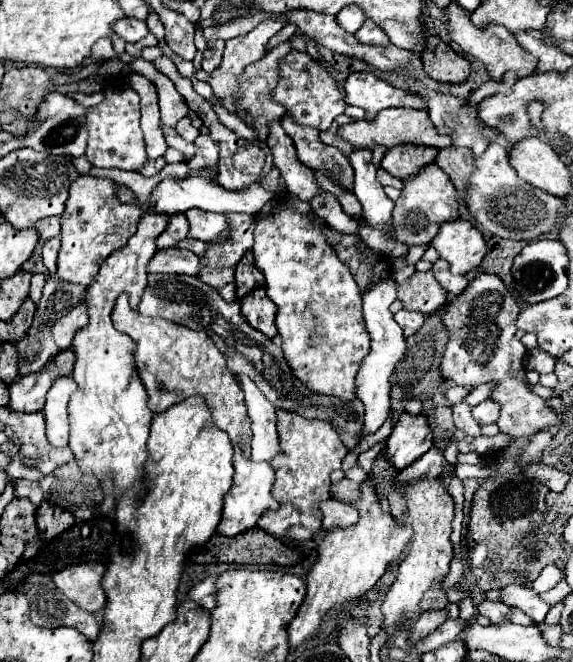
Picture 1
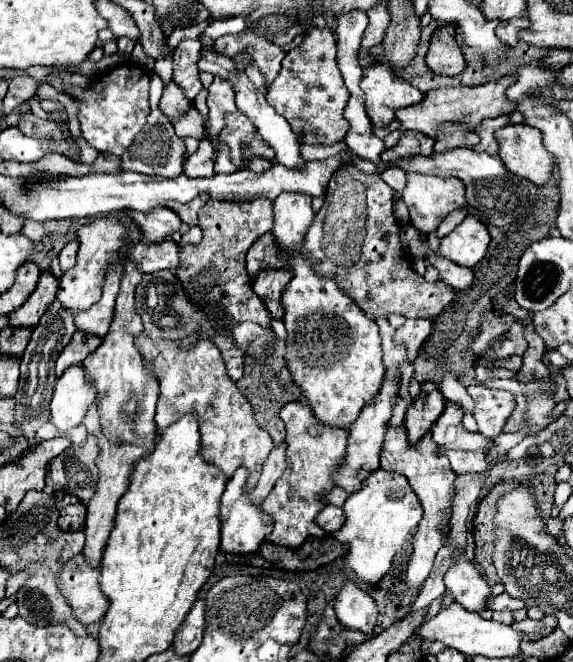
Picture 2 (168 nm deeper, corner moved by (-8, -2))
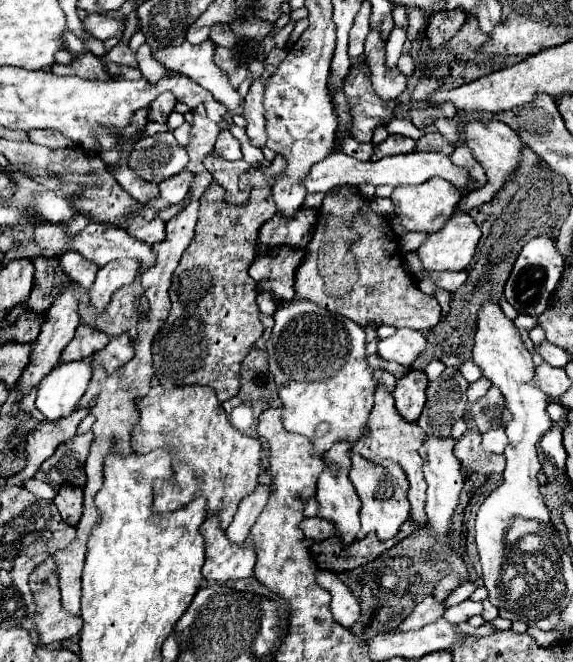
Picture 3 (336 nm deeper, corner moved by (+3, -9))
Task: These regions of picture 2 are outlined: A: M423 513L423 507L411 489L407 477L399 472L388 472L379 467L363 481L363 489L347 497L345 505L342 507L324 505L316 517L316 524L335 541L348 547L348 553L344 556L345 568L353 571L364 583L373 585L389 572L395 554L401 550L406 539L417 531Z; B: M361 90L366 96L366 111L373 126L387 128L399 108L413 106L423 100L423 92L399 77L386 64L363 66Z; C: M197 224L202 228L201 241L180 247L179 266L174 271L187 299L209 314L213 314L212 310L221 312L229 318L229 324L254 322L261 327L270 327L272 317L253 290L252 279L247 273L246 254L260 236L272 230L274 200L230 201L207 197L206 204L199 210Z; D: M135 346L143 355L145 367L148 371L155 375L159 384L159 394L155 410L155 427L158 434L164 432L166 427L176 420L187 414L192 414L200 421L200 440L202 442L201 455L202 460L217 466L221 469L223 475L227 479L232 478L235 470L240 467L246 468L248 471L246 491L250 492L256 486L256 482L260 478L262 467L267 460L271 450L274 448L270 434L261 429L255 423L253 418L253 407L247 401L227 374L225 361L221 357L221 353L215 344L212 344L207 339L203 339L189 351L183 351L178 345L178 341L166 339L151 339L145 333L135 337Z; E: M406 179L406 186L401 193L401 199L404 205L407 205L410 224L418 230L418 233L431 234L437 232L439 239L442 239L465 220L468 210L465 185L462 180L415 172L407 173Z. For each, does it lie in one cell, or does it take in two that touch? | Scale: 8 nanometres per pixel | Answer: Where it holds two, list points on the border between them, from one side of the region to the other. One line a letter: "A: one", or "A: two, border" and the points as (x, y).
A: two, border (342, 507), (344, 521), (338, 529), (329, 533)
B: one
C: one
D: one
E: two, border (465, 207), (453, 210), (440, 223), (436, 231)

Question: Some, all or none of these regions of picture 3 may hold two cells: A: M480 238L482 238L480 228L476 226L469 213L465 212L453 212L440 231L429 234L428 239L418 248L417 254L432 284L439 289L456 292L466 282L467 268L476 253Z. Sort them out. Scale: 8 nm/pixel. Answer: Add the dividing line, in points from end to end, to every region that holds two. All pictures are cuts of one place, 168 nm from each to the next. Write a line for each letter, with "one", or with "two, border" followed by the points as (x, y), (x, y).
A: two, border (466, 270), (446, 270), (427, 272)

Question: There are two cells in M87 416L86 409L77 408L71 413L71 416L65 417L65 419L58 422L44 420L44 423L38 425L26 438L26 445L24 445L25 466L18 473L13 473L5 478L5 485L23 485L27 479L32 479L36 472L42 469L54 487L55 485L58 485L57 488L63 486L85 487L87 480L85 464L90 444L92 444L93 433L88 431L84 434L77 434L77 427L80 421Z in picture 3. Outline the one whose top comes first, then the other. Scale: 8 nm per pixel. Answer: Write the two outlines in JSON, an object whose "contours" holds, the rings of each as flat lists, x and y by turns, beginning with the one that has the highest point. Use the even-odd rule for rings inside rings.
{"contours":[[[76,409,71,416,58,422,48,422,38,425,24,445,25,466,18,473,13,473,4,479,5,485,23,485,27,479,32,479,41,469,42,463,54,454,58,445,77,435,77,427,87,417,86,409]],[[91,431,77,434,72,439,60,443,54,454,42,463,41,469,54,487,85,487,85,464,92,440]]]}

